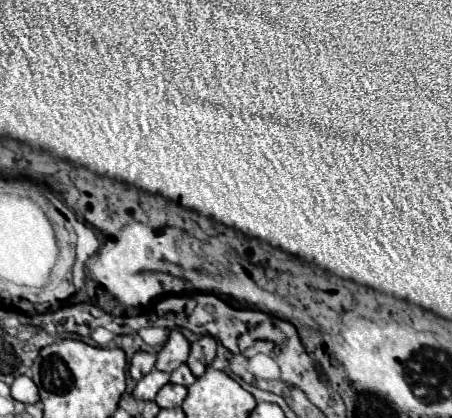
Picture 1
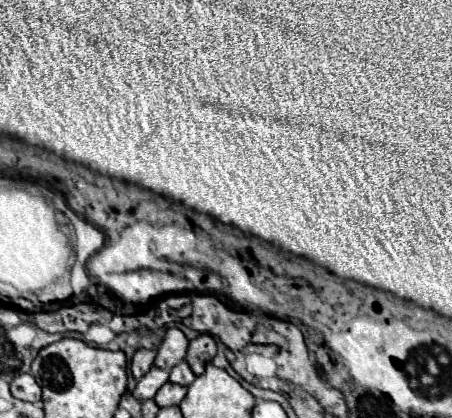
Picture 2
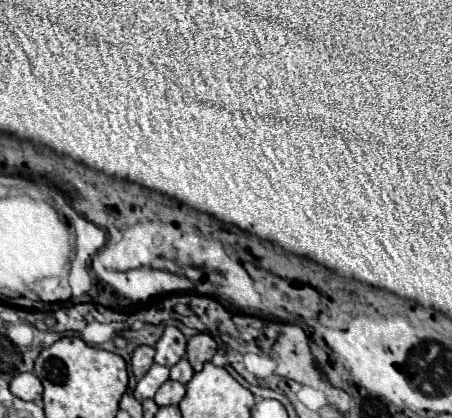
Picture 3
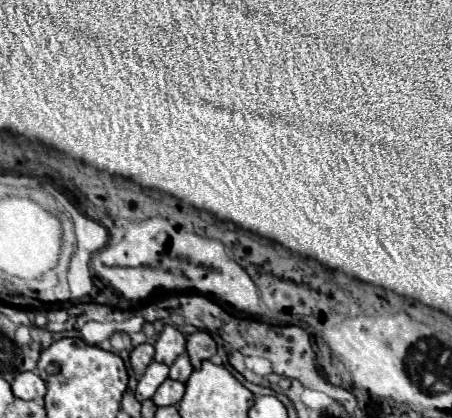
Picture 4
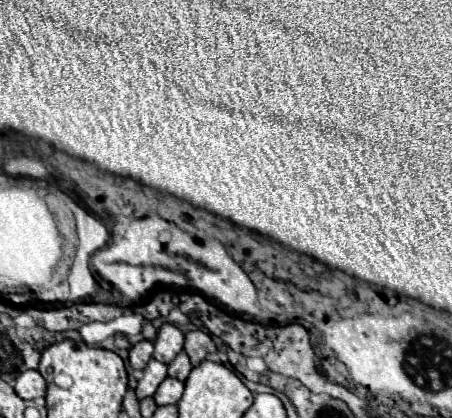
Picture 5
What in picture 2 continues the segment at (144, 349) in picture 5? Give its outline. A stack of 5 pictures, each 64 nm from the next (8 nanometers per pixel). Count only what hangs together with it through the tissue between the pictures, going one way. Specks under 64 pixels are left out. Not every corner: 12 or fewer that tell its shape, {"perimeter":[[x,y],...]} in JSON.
{"perimeter":[[136,350],[130,370],[140,380],[152,366],[154,350]]}

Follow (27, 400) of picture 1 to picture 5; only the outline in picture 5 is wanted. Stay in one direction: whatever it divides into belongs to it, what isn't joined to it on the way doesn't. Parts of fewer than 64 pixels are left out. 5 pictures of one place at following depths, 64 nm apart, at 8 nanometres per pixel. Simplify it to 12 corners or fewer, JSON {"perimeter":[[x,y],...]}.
{"perimeter":[[38,370],[18,376],[14,392],[24,400],[46,394],[46,380]]}

